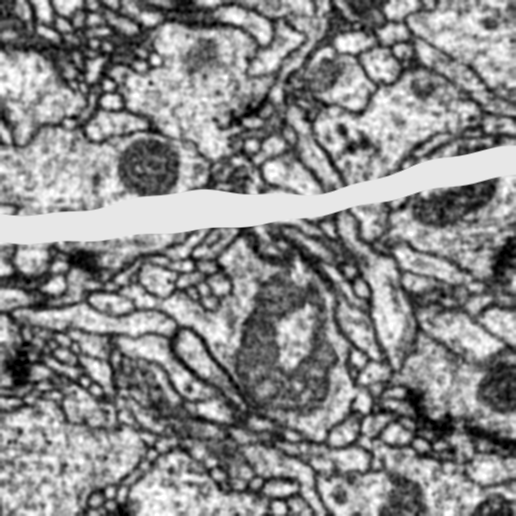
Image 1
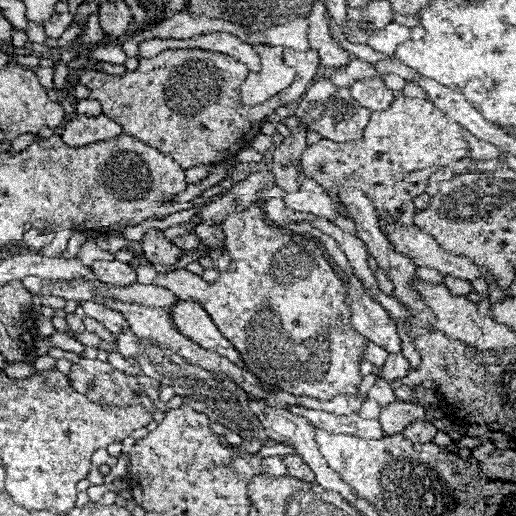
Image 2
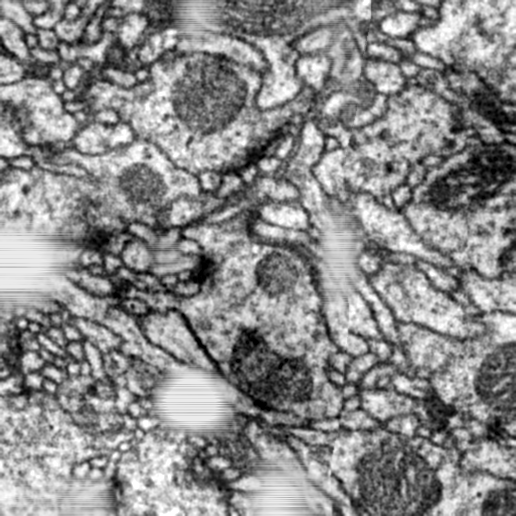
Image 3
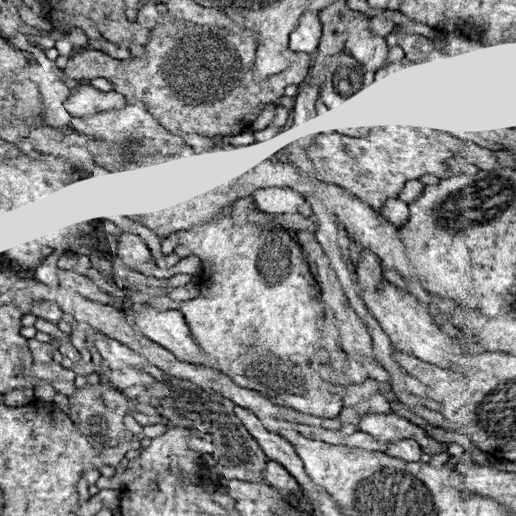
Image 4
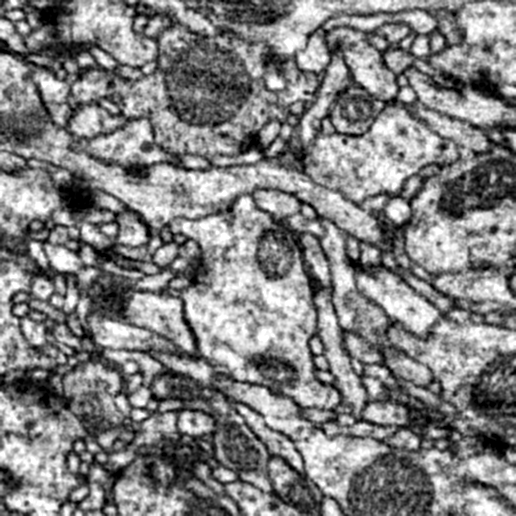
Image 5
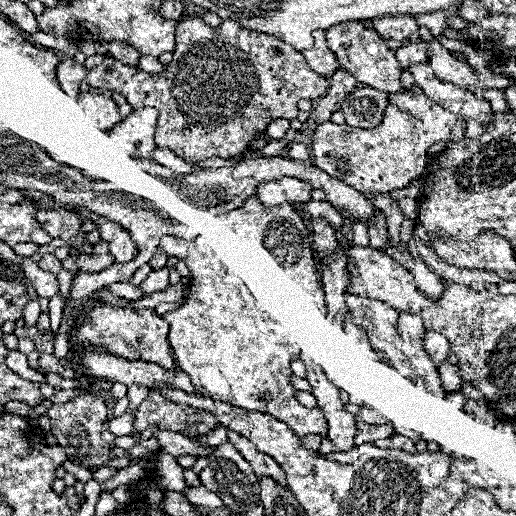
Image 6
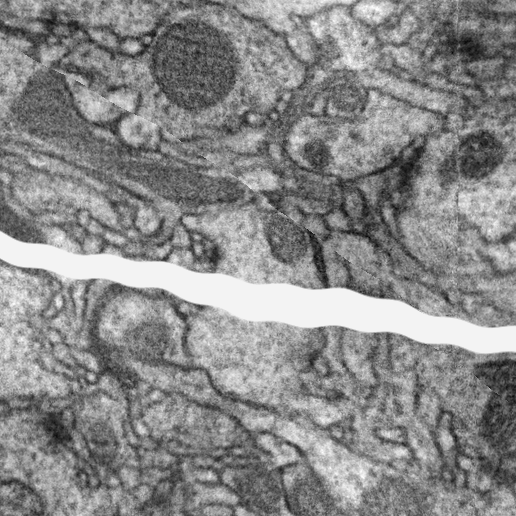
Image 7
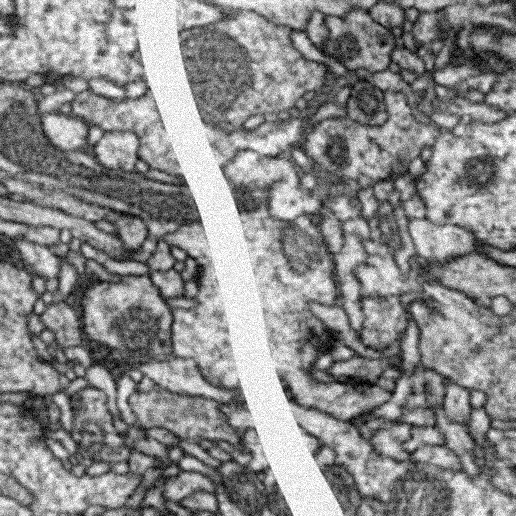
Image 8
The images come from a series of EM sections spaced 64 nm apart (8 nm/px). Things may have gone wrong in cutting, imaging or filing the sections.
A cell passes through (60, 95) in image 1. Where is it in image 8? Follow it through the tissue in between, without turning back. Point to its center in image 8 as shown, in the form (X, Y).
(49, 104)

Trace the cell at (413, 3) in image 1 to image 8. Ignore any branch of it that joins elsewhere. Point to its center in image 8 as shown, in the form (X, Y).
(387, 15)

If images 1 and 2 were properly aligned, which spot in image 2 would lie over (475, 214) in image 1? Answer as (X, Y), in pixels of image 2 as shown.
(497, 210)

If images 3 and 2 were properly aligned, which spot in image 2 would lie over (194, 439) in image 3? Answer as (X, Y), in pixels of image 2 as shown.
(211, 424)

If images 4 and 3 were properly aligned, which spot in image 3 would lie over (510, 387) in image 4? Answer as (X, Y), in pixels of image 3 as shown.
(508, 352)

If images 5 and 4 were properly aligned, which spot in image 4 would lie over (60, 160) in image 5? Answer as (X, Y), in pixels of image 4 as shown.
(61, 153)

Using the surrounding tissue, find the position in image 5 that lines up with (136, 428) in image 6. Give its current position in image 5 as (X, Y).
(148, 403)

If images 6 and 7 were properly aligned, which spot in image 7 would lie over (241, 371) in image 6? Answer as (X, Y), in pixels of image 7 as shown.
(262, 371)

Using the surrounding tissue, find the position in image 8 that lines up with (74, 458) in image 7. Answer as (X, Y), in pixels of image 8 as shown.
(59, 450)

